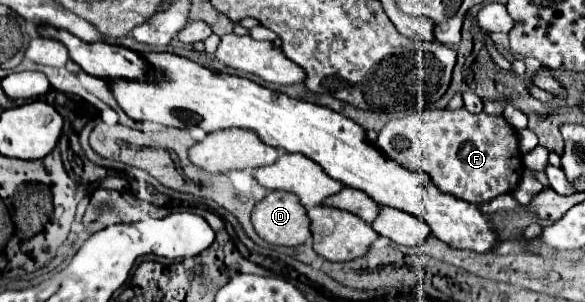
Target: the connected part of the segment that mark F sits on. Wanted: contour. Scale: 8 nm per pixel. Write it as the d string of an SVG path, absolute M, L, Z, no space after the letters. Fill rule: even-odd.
M432 108L390 120L378 132L376 146L402 168L426 172L442 192L470 204L480 204L512 192L524 168L516 130L510 128L502 116L490 116L486 112L474 116L464 108Z

